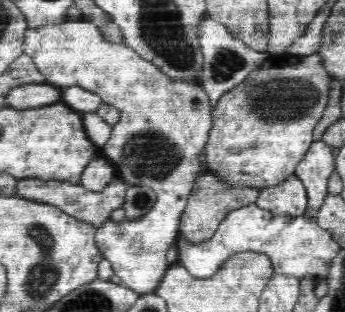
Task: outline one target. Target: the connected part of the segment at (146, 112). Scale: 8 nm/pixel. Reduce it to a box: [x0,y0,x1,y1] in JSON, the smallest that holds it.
[22,19,213,294]

